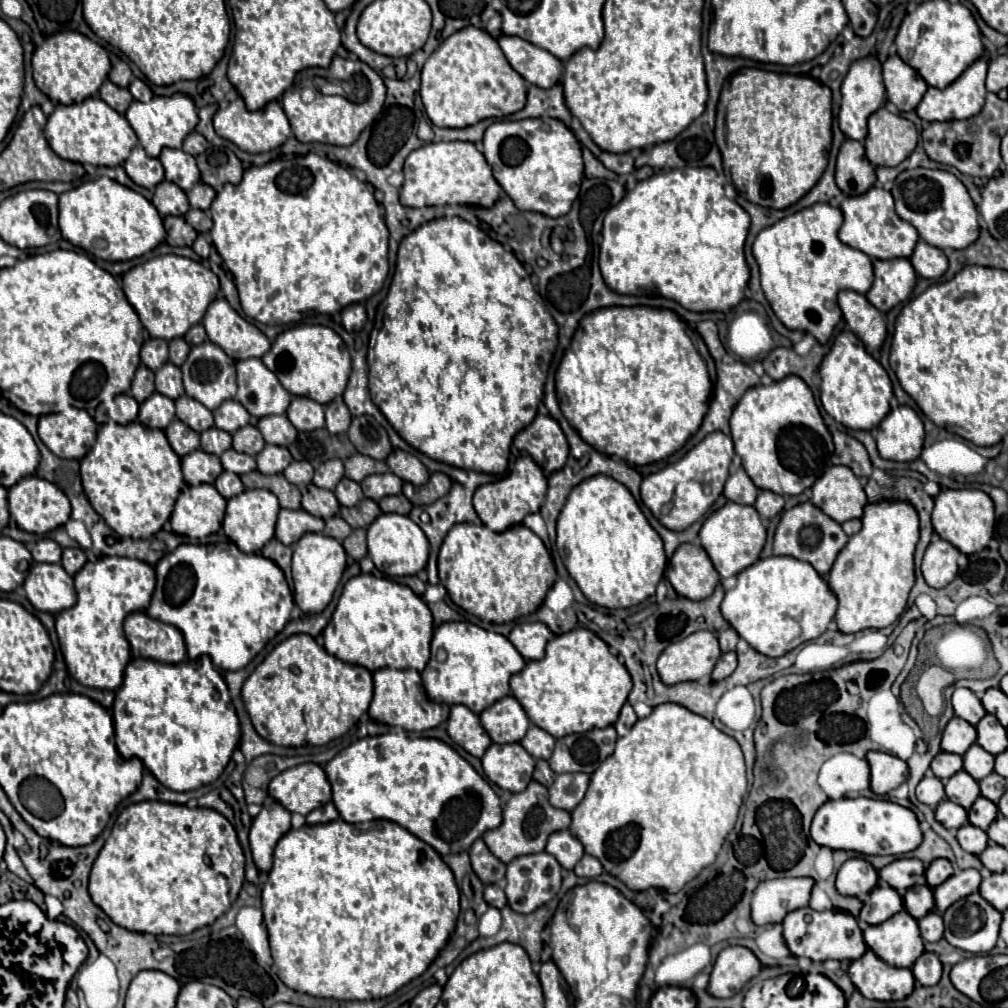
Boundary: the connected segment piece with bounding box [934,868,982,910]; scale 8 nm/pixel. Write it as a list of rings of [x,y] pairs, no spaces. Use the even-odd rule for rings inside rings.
[[[962,870],[954,876],[950,876],[946,882],[942,882],[938,888],[934,888],[934,900],[938,910],[946,910],[956,900],[968,896],[970,892],[976,892],[982,882],[982,876],[978,870]]]

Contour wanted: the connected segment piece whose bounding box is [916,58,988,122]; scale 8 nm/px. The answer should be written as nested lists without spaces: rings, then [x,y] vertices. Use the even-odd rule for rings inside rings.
[[[980,58],[976,60],[958,80],[954,80],[950,86],[946,86],[944,90],[938,90],[938,88],[928,88],[928,92],[924,94],[922,102],[918,104],[916,108],[916,114],[922,118],[922,120],[928,120],[928,122],[950,122],[950,120],[966,120],[970,116],[976,116],[982,106],[984,106],[984,98],[986,98],[986,86],[984,86],[984,80],[986,80],[986,60]]]

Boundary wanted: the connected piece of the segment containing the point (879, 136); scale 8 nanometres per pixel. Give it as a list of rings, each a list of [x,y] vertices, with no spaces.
[[[878,108],[868,118],[868,136],[866,136],[866,158],[874,166],[898,166],[906,160],[918,142],[916,126],[892,114],[886,108]]]

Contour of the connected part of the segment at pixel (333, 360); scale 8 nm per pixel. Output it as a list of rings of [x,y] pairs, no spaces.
[[[296,326],[278,334],[268,354],[264,354],[262,362],[276,374],[280,384],[292,396],[306,396],[318,404],[328,404],[340,396],[348,384],[352,370],[346,344],[332,328],[326,326]]]

